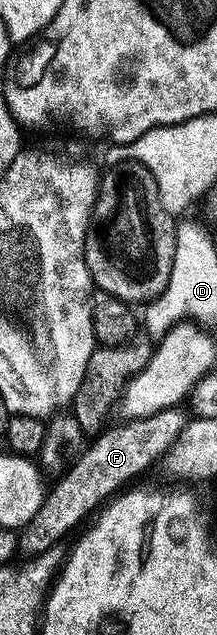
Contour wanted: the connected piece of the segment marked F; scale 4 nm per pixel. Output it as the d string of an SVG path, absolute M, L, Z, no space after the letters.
M181 406L164 408L163 411L152 413L143 419L121 422L121 426L115 431L103 430L97 436L99 439L95 443L93 440L82 454L61 472L59 479L62 480L45 492L40 509L37 509L36 515L21 528L18 535L19 548L23 552L26 550L44 553L40 551L56 546L81 519L89 520L107 500L117 496L127 485L133 484L137 475L144 474L153 463L155 466L162 456L168 453L168 449L172 449L172 445L186 428L188 415L182 410Z

